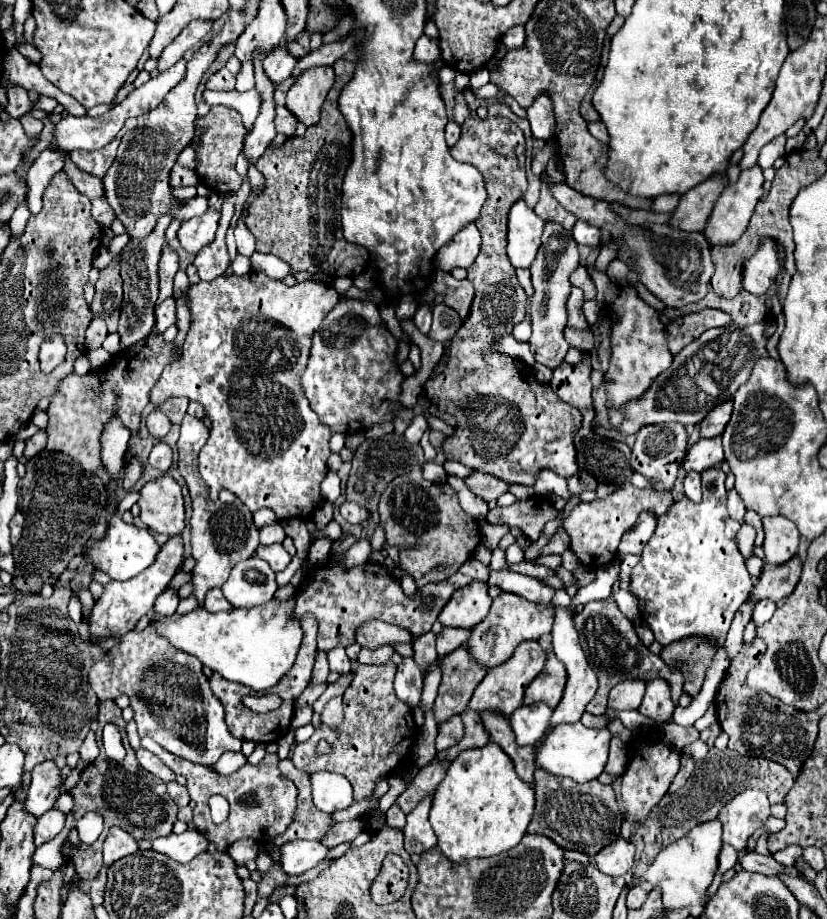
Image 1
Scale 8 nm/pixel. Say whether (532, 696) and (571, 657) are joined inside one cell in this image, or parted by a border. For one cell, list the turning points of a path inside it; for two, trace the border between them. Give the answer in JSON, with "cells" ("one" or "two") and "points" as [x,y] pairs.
{"cells":"two","points":[[550,635],[552,635],[551,647],[553,652],[565,665],[567,673],[567,683],[563,692],[563,699],[553,709]]}

